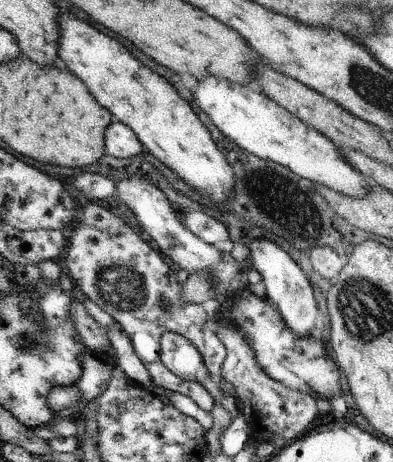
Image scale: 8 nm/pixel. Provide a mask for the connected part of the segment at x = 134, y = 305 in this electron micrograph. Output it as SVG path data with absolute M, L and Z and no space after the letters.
M87 204L84 208L78 207L78 210L79 214L72 221L72 224L67 229L61 230L66 238L66 250L62 257L65 261L68 277L75 280L75 284L79 286L79 292L83 292L83 296L87 296L87 300L106 312L121 332L129 337L135 356L147 369L149 380L156 387L164 388L167 392L182 394L190 398L201 410L209 413L214 403L203 386L171 374L160 363L158 353L158 340L161 333L171 331L180 334L198 350L206 366L207 374L213 378L219 377L220 366L226 355L226 348L214 333L203 308L182 299L182 285L176 278L176 274L163 262L159 252L151 249L125 222L119 222L119 218L115 218L109 210L101 208L99 204Z

